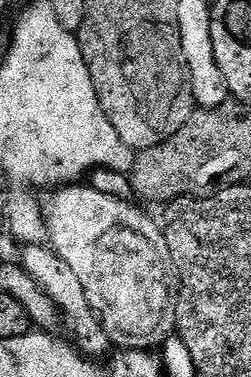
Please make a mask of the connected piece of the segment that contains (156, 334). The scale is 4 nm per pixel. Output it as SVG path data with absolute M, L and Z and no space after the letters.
M85 183L57 187L50 193L53 194L39 205L45 218L48 244L54 253L61 256L63 263L67 263L71 271L75 271L83 291L87 291L87 303L91 303L91 307L97 312L110 342L121 351L153 351L164 346L165 340L174 336L177 328L179 296L177 268L171 259L171 247L167 247L164 228L158 222L156 225L135 206L128 205L128 200L104 194Z

